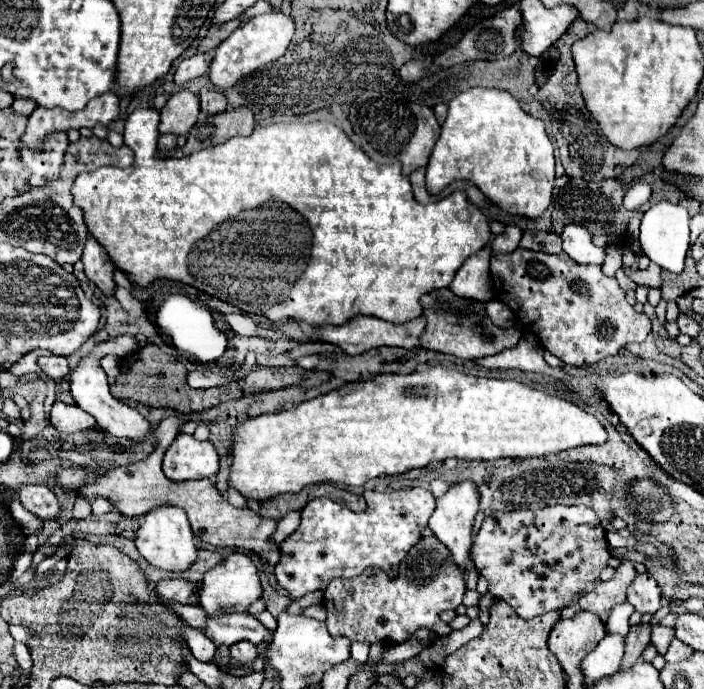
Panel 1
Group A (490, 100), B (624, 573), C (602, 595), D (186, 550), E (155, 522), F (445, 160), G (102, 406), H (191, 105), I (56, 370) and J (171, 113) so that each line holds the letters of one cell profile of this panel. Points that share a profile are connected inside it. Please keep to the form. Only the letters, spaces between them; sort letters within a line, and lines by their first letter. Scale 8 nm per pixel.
A F
B C
D E
G
H J
I

